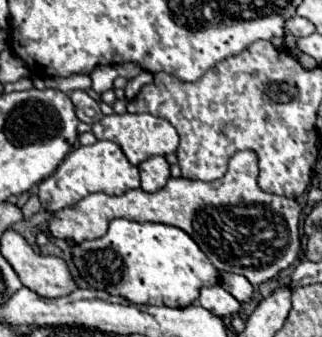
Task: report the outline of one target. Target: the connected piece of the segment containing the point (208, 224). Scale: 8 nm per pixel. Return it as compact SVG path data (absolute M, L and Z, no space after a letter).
M239 151L231 157L227 173L217 181L191 181L191 179L169 179L167 185L157 193L145 193L143 189L127 191L119 197L105 195L105 193L93 193L85 197L75 207L61 209L53 213L53 219L49 223L49 231L55 237L61 239L73 239L75 243L99 239L107 233L107 227L113 219L123 217L137 223L163 223L183 229L191 239L201 247L201 251L209 257L209 261L219 271L229 271L243 275L253 287L273 279L279 275L279 271L293 265L297 251L299 251L299 219L301 219L301 205L297 199L289 199L283 195L267 193L259 187L259 165L255 151Z

